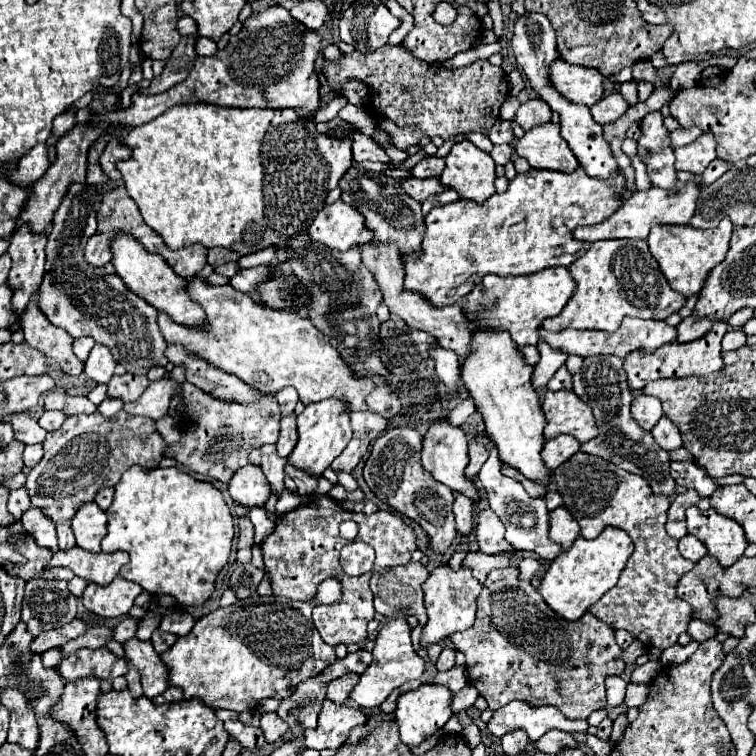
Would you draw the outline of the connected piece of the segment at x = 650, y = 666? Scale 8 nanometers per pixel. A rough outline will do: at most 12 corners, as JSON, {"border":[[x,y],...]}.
{"border":[[659,659],[635,667],[631,683],[649,683],[659,675]]}

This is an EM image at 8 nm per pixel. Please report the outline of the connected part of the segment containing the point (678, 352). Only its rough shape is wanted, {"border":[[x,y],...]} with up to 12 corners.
{"border":[[717,321],[701,339],[631,353],[623,361],[627,383],[709,375],[723,369]]}

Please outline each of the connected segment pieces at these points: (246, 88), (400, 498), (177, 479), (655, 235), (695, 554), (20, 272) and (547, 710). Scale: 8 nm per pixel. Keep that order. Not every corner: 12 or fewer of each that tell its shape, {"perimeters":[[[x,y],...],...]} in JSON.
{"perimeters":[[[275,5],[165,93],[99,115],[139,127],[173,105],[319,107],[321,37]],[[393,427],[363,477],[425,529],[431,551],[457,535],[455,497],[423,469],[423,437]],[[127,469],[107,509],[121,577],[203,605],[227,565],[219,489]],[[657,225],[647,243],[669,285],[691,297],[727,257],[733,225]],[[693,535],[679,541],[685,559],[697,563],[707,547]],[[27,225],[9,239],[7,285],[15,315],[43,281],[47,235]],[[513,701],[487,723],[503,737],[525,729],[537,741],[551,729],[587,733],[589,723],[567,719],[557,707]]]}

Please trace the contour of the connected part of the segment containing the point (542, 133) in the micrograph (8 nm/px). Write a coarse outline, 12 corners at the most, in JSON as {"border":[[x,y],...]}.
{"border":[[559,125],[527,131],[515,145],[531,167],[573,173],[577,159]]}

